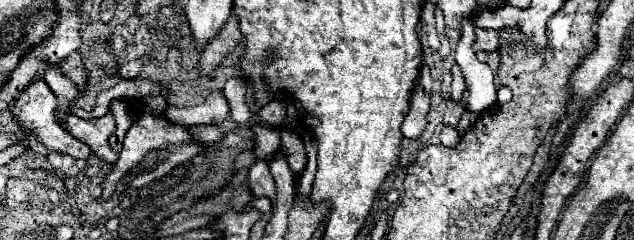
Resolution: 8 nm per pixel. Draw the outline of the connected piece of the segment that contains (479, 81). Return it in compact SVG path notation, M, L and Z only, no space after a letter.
M464 18L462 28L460 28L460 42L456 46L456 62L462 68L470 98L468 98L468 108L472 112L480 112L480 110L488 110L494 102L496 102L496 88L494 88L494 74L490 70L488 64L482 64L474 50L472 44L476 40L474 34L474 24L472 18Z

